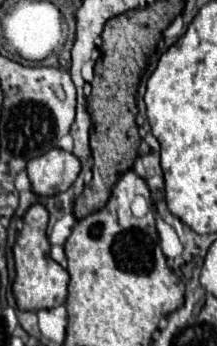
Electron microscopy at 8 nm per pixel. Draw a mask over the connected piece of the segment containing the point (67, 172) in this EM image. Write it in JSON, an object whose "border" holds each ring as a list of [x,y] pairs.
{"border":[[[51,149],[49,153],[35,157],[33,161],[27,163],[27,175],[31,181],[31,189],[39,197],[53,197],[57,193],[67,191],[73,185],[73,181],[77,179],[79,171],[81,171],[81,167],[79,167],[77,157],[73,153],[65,153],[63,149]]]}

